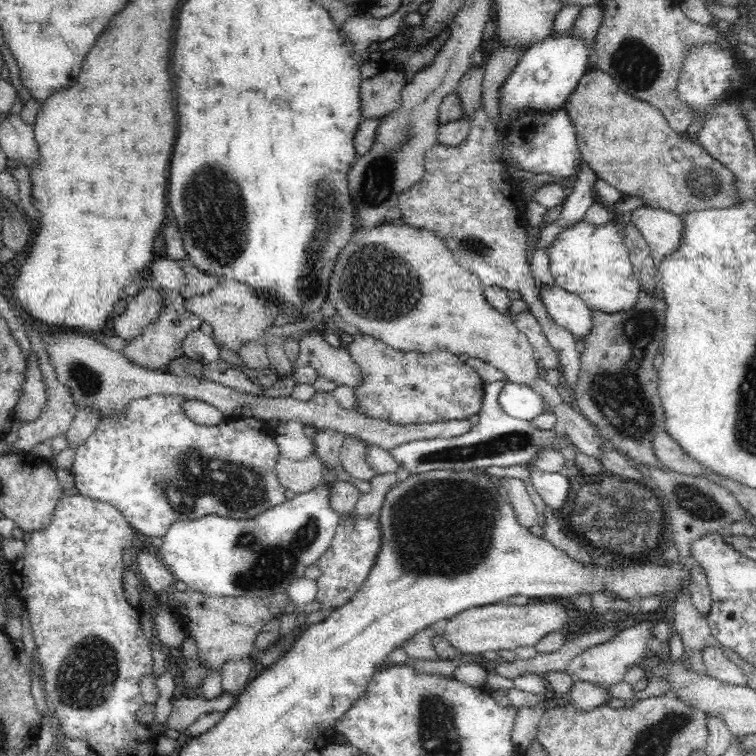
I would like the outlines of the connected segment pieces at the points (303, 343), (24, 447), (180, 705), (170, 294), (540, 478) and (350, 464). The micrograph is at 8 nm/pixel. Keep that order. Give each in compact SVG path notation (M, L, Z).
M308 331L299 340L299 357L294 367L310 365L322 379L333 382L336 387L356 388L362 380L359 366L344 347L330 347L324 341L324 332Z
M31 323L24 324L25 333L31 342L31 348L38 357L40 357L41 370L43 371L45 377L46 384L46 392L47 392L47 401L45 405L42 407L41 413L38 417L36 417L33 421L28 422L20 422L20 426L18 428L18 436L17 441L12 445L8 451L13 452L14 454L18 454L24 457L28 454L29 450L32 450L33 446L36 444L40 444L42 442L46 442L46 440L50 440L51 438L56 438L56 436L62 436L65 434L68 425L72 422L72 417L75 415L77 409L75 408L75 404L72 402L72 398L70 398L70 393L67 392L66 387L58 384L56 381L56 375L54 375L54 369L52 369L52 364L49 363L47 359L47 354L45 351L44 343L41 341L40 333L42 333L42 329L40 328L39 323Z
M223 691L216 698L206 699L197 696L194 700L172 699L173 713L166 721L170 729L176 729L180 734L186 731L193 723L196 723L201 715L212 712L226 712L237 700L236 695Z
M166 288L158 289L160 297L162 297L160 298L162 306L160 306L158 316L146 325L144 332L136 340L130 340L122 350L128 360L156 372L161 371L162 367L166 366L170 360L181 356L179 354L180 341L190 329L198 329L198 325L202 323L193 312L188 312L187 308L184 308L184 302L176 291Z
M530 468L529 480L540 496L545 508L556 512L566 498L569 482L566 477L558 473L540 472L538 469Z
M346 436L340 450L339 459L341 466L346 472L350 473L352 478L362 480L362 482L370 482L372 478L378 476L378 472L374 471L366 461L365 445L355 436Z

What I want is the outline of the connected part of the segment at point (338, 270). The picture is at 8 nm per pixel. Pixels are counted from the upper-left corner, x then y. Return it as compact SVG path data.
M383 222L379 226L371 229L366 229L363 236L356 238L356 242L352 242L342 254L340 254L340 260L338 260L338 266L335 268L334 276L331 276L330 280L330 292L329 300L334 303L334 308L336 313L340 315L348 324L352 324L354 328L357 328L358 332L365 333L366 336L371 336L374 340L379 340L384 344L388 345L390 348L394 348L399 351L404 352L443 352L449 351L456 353L458 355L466 355L468 358L477 358L482 360L482 362L487 362L495 368L498 368L504 375L504 379L516 384L524 384L526 386L531 386L534 391L542 395L543 401L546 404L547 409L554 411L557 418L557 423L552 427L556 431L566 433L571 441L576 445L576 448L582 454L587 454L592 456L596 460L602 462L602 446L606 443L604 440L597 435L597 430L595 427L587 421L576 409L570 409L568 405L562 403L556 388L547 384L544 379L539 379L537 364L534 362L533 350L529 340L526 338L524 333L518 330L518 327L512 322L511 318L505 316L504 313L498 313L485 298L485 292L483 283L479 280L479 277L474 275L470 271L466 271L458 262L454 254L446 247L446 244L440 238L431 231L426 231L424 229L417 229L410 225L402 225L400 227L392 225L391 223Z

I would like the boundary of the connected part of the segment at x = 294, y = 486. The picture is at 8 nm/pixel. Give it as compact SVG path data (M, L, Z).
M315 454L298 462L279 456L276 471L285 490L298 495L312 490L323 477L325 468Z

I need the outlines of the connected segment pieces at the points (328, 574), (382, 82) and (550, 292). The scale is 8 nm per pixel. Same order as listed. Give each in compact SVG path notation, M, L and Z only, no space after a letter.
M358 516L348 518L336 528L334 540L326 552L319 557L318 566L323 575L316 580L318 596L315 598L325 604L326 610L334 610L348 602L348 599L365 582L366 575L376 562L377 554L381 546L381 522L362 520Z
M380 71L360 84L360 100L364 118L382 118L401 104L401 92L407 80L401 72Z
M557 285L538 289L548 315L558 326L570 331L578 339L588 336L592 330L592 310L577 295Z

